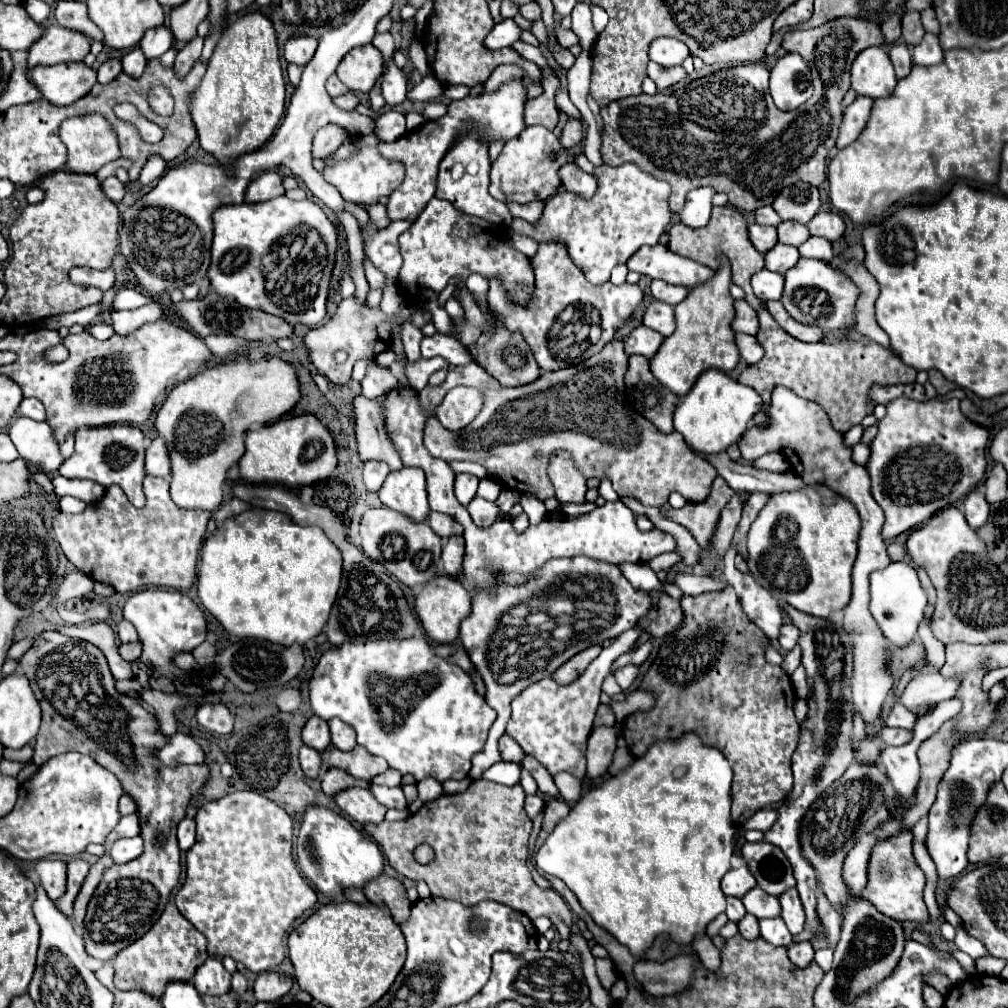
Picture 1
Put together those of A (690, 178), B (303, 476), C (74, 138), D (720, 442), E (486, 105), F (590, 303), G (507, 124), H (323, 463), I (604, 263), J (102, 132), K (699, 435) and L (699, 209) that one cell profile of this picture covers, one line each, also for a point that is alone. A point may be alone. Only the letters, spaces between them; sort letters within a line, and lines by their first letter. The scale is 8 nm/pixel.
A
B H
C J
D K
E G
F
I
L

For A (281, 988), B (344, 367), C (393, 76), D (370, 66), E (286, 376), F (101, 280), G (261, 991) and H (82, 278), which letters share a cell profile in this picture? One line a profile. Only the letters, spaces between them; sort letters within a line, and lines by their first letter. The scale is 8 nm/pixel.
A G
B
C
D
E
F H

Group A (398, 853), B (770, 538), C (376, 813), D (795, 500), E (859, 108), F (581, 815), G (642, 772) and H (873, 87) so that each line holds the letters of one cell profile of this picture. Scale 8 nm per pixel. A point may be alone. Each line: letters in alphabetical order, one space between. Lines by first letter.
A
B D
C
E
F G
H

